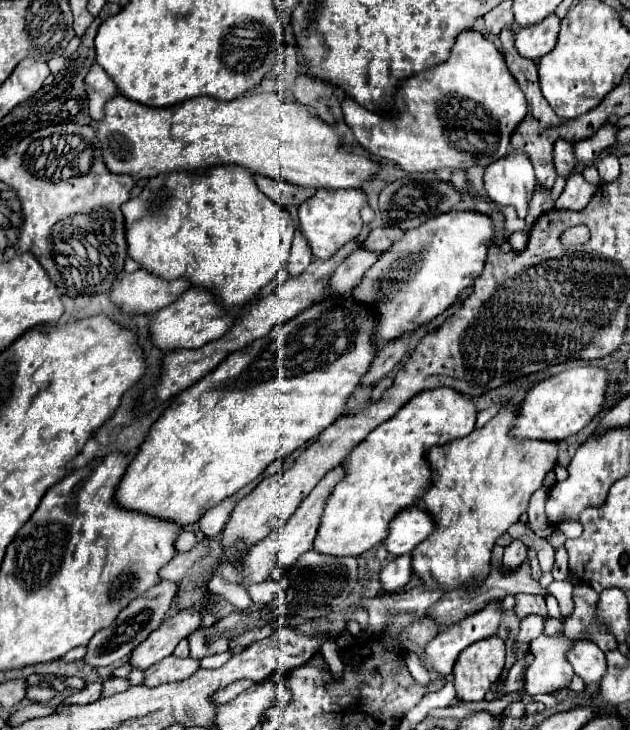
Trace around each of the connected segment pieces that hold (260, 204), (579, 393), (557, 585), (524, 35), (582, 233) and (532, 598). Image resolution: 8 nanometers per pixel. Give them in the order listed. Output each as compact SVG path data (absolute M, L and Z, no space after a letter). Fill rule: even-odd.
M212 166L212 168L202 168L202 170L180 170L180 172L168 172L168 174L160 174L148 180L148 184L144 186L142 194L136 198L130 198L124 208L124 218L126 218L126 242L128 242L128 256L134 258L136 262L140 262L142 268L166 278L166 280L174 280L178 276L184 276L192 282L192 286L204 286L214 290L220 296L220 302L224 302L224 306L242 306L248 300L256 298L258 292L268 284L268 280L282 270L288 264L288 256L290 256L290 244L292 244L292 236L296 230L294 220L290 218L290 214L278 206L276 202L272 202L272 198L268 198L266 194L262 194L254 182L254 174L244 168L244 166Z
M600 366L570 368L538 382L524 398L520 418L516 420L512 434L520 440L538 438L538 440L558 440L558 442L578 434L602 412L608 394L608 382L610 374Z
M566 580L564 582L552 582L548 586L548 590L556 596L556 600L560 604L562 616L568 618L572 614L572 610L574 610L574 602L572 602L572 590L574 590L574 586L572 586L572 582L566 582Z
M550 14L538 24L520 28L520 32L516 32L514 46L524 58L540 60L556 46L558 28L560 28L560 18L556 14Z
M585 225L570 227L561 236L561 243L564 246L581 245L590 238L590 231Z
M518 594L516 596L516 614L520 618L528 616L528 614L542 614L548 616L546 612L546 604L544 604L544 596L536 596L536 594Z

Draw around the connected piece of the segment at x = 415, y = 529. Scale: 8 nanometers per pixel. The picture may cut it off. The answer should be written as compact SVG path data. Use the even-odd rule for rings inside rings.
M410 506L392 520L384 546L392 556L402 556L406 552L412 552L434 530L436 530L434 518L424 508Z

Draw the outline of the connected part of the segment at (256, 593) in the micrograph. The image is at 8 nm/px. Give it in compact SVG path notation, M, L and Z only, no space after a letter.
M268 580L268 582L262 582L260 586L250 586L248 588L252 600L260 602L260 604L274 600L274 590L276 590L276 582L274 580Z

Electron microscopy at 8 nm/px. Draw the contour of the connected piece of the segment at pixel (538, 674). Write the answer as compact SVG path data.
M540 634L530 642L530 652L534 654L534 662L526 672L526 692L528 694L552 694L556 690L568 688L574 670L568 664L568 650L578 640L572 640L564 634L546 636Z

